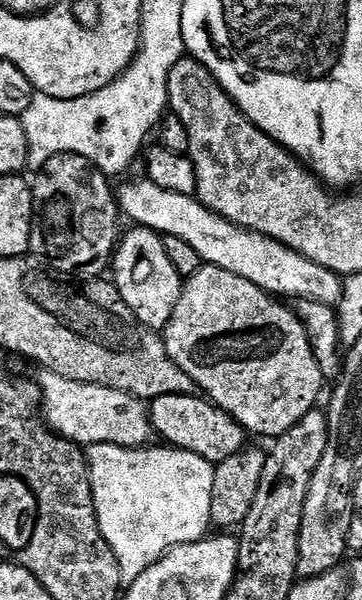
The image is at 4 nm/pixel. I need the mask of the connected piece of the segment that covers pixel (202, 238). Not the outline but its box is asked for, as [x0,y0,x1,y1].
[117,177,343,307]

